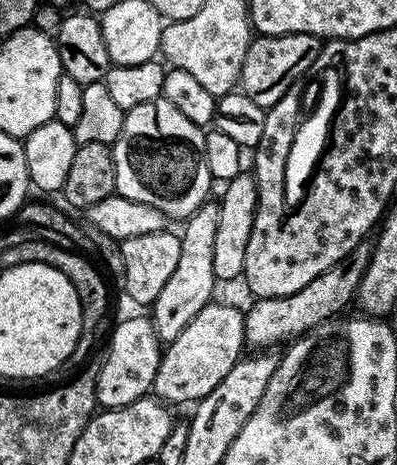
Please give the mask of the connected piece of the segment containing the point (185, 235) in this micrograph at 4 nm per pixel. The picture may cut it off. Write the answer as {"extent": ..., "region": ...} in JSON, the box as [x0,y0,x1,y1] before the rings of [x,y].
{"extent":[149,201,220,344],"region":[[[208,201],[200,205],[190,217],[182,224],[183,231],[179,235],[181,241],[181,258],[177,261],[177,269],[173,269],[173,274],[169,276],[169,281],[165,281],[165,289],[157,293],[153,306],[150,308],[149,318],[155,325],[155,332],[158,333],[160,340],[164,344],[172,343],[205,309],[205,305],[212,302],[217,286],[217,280],[213,273],[213,244],[217,237],[217,221],[219,220],[220,204],[214,201]]]}

